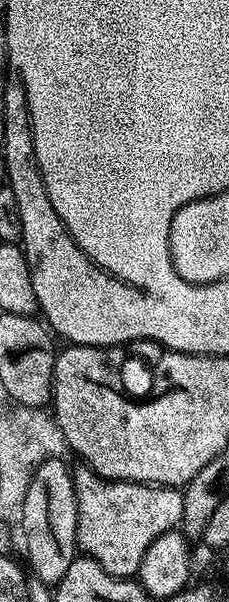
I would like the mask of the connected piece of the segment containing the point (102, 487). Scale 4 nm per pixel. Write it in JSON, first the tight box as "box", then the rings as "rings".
{"box":[72,466,183,579],"rings":[[[78,466],[72,472],[73,488],[77,498],[77,546],[82,556],[93,559],[116,579],[133,579],[143,561],[143,553],[151,549],[155,537],[174,530],[183,517],[183,497],[175,487],[163,487],[147,483],[126,483],[123,479],[104,479],[90,467]]]}

